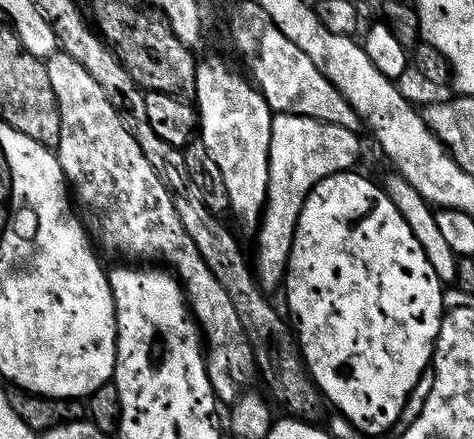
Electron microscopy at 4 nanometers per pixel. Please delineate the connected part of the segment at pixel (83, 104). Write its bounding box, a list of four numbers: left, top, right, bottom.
[45,50,259,405]

